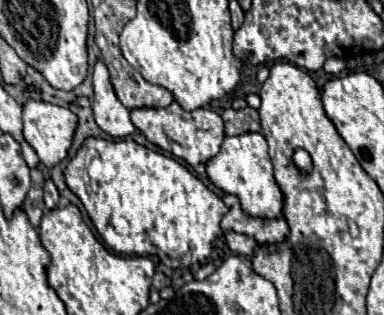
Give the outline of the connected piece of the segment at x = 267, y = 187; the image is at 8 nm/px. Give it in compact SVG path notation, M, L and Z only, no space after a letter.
M261 133L225 137L219 155L207 163L207 175L215 187L239 197L243 211L251 217L283 219L283 193L273 175L273 163L267 153L267 141Z

